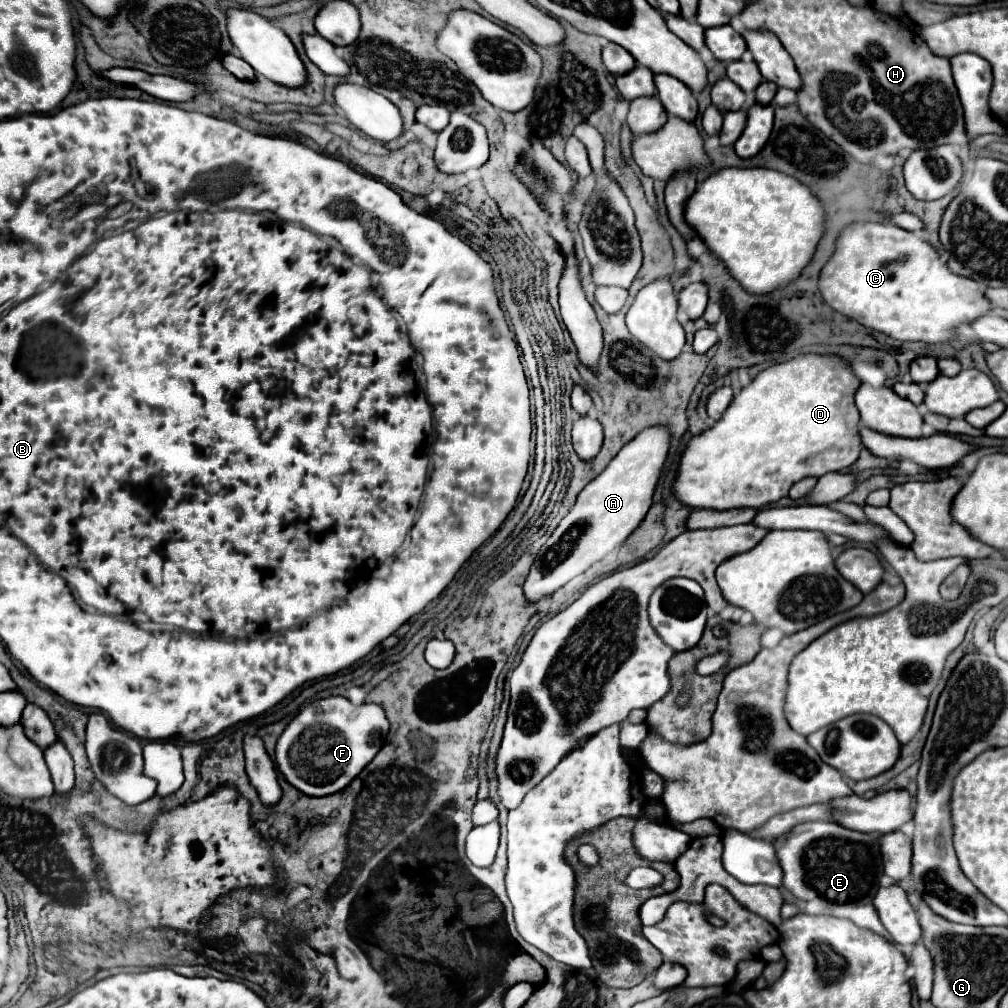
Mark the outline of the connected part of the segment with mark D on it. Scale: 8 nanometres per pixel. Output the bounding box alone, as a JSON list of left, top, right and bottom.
[671,354,861,510]

